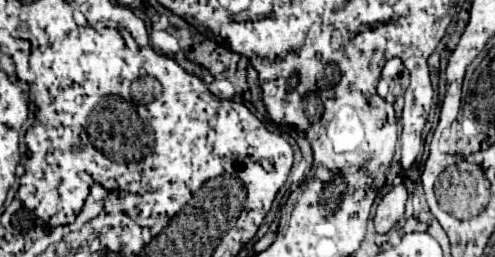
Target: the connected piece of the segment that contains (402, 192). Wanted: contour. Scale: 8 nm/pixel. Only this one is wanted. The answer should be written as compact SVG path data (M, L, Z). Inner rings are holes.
M400 184L392 188L378 204L374 216L374 228L378 234L390 232L400 218L404 218L404 204L406 204L406 186Z

